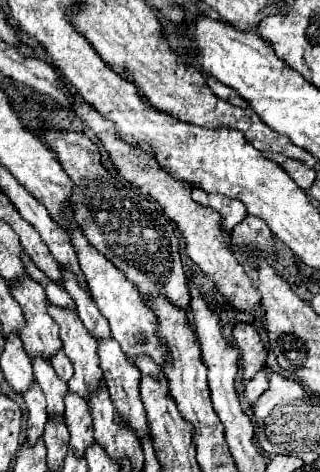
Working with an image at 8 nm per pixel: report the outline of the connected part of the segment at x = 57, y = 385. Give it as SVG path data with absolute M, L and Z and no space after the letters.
M43 356L33 358L33 376L35 376L37 384L41 386L45 398L47 398L47 412L51 416L61 416L65 410L63 396L67 392L67 384L59 380L51 362Z

